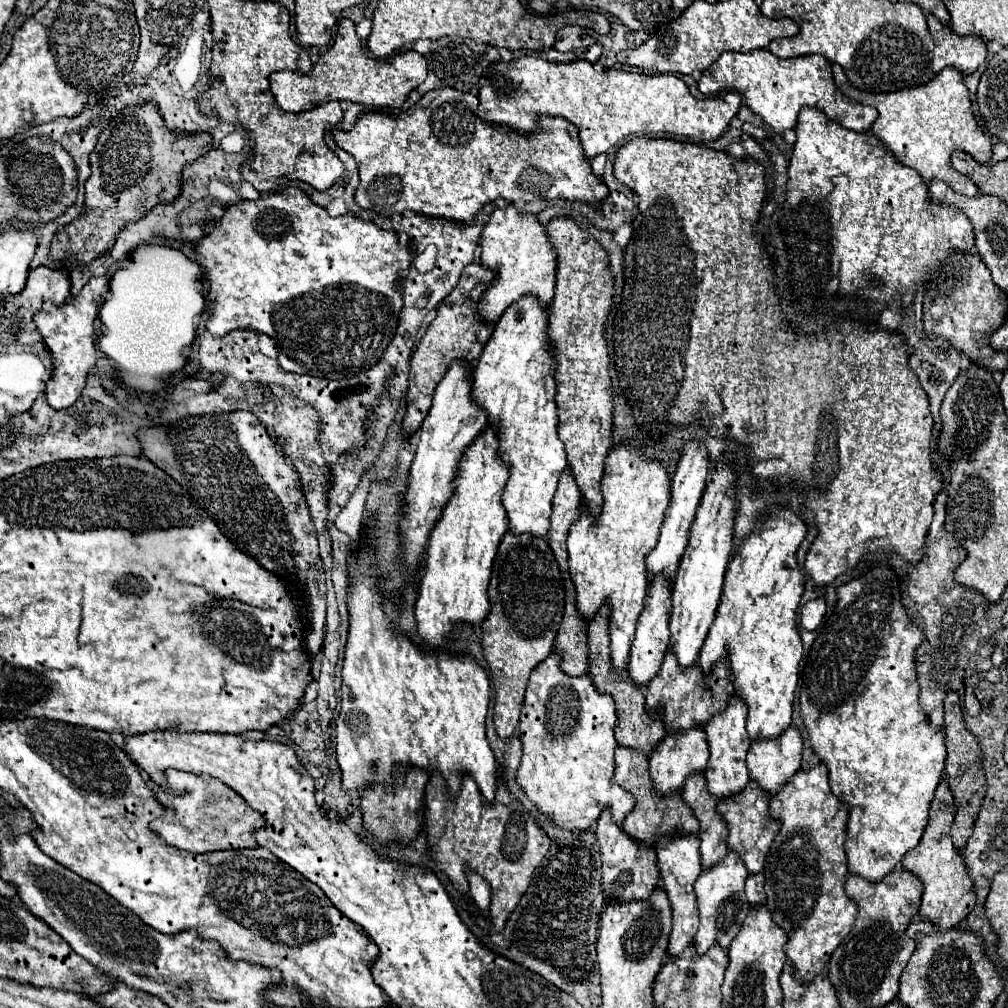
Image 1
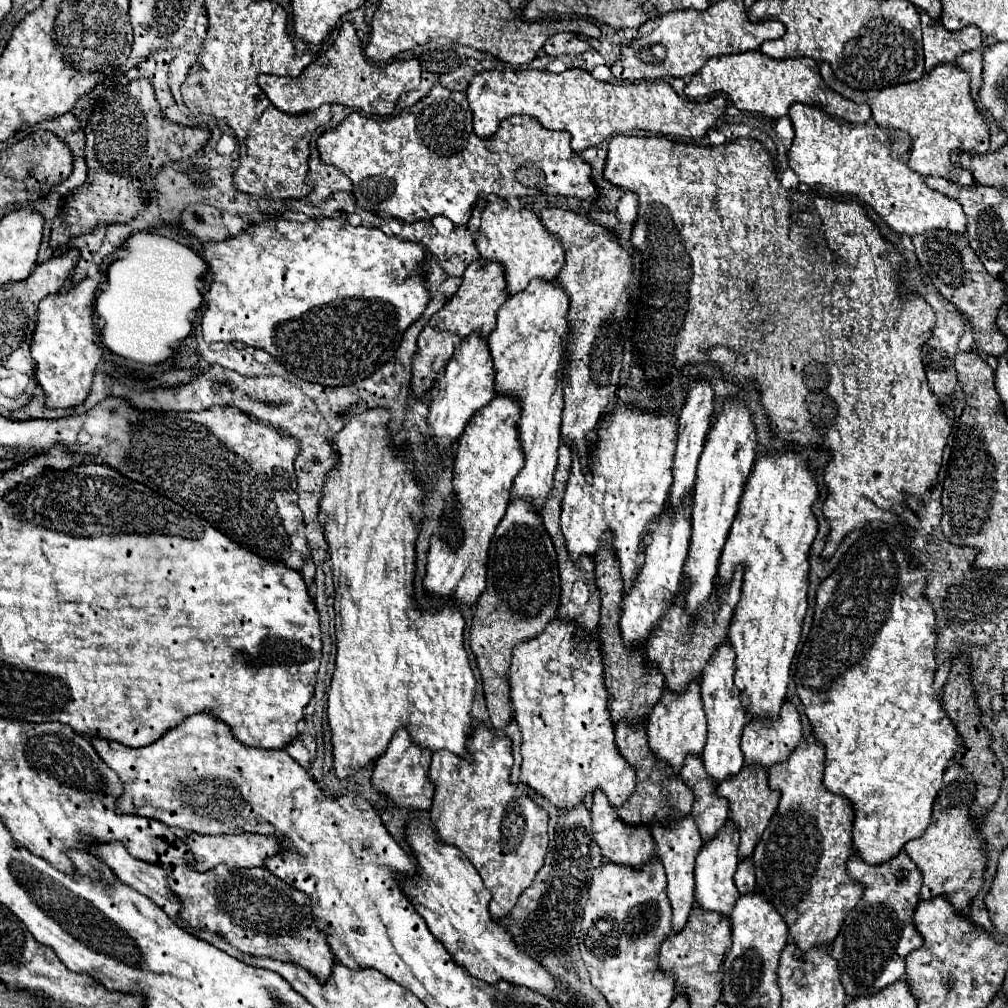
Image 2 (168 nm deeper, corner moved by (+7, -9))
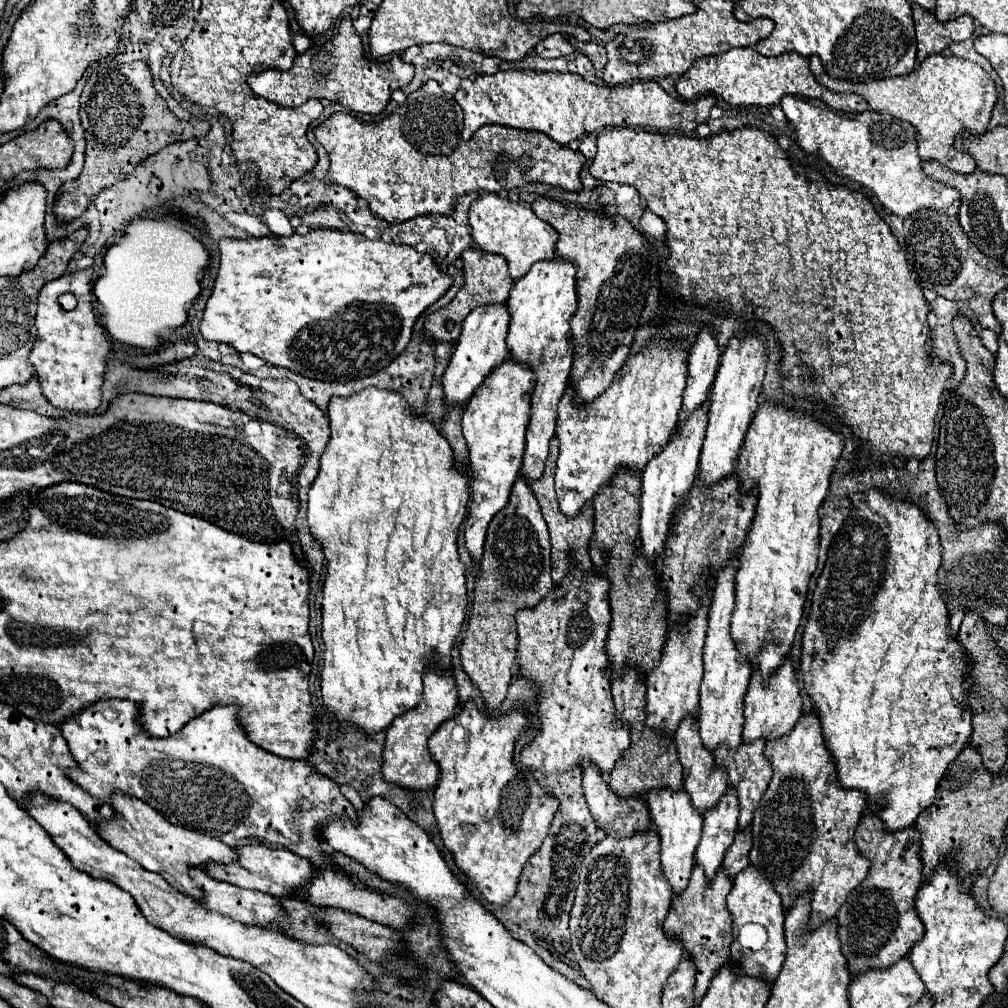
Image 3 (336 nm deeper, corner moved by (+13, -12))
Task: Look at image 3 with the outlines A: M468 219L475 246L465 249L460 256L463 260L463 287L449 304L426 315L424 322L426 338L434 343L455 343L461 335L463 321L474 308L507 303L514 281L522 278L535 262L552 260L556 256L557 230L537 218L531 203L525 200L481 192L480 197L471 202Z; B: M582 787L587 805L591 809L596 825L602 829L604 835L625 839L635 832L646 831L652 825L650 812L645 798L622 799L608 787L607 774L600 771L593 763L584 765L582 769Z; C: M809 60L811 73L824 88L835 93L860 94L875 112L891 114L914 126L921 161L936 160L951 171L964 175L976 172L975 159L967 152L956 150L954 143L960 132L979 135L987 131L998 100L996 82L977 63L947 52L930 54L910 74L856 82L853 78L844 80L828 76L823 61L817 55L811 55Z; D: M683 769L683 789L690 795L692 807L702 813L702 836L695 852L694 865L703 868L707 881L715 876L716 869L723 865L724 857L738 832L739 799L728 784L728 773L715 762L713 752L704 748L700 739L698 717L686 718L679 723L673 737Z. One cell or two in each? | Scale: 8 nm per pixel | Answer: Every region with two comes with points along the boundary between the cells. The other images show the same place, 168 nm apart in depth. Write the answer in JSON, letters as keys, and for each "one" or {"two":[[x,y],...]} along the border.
{"A":{"two":[[475,246],[484,251],[500,254],[507,262],[509,275],[514,280]]},"B":"one","C":"one","D":{"two":[[728,784],[714,806],[709,807],[702,813]]}}

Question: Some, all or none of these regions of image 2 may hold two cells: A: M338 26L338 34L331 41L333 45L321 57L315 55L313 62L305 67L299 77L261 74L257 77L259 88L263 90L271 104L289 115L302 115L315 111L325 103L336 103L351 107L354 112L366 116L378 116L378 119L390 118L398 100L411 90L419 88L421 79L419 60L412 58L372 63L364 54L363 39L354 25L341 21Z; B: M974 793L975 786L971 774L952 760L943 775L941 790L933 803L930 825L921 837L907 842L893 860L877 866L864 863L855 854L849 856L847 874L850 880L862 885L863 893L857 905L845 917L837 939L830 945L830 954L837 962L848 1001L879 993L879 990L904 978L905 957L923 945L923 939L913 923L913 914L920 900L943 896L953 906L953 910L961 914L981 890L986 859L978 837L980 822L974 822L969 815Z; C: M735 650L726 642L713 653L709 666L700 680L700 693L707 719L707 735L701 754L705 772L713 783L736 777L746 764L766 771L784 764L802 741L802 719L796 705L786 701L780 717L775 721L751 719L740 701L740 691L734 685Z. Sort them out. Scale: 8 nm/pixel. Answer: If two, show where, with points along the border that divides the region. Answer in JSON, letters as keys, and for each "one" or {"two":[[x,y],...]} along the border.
{"A":"one","B":{"two":[[904,849],[904,853],[921,875],[920,899]]},"C":{"two":[[751,719],[742,728],[740,736],[740,749],[745,763]]}}

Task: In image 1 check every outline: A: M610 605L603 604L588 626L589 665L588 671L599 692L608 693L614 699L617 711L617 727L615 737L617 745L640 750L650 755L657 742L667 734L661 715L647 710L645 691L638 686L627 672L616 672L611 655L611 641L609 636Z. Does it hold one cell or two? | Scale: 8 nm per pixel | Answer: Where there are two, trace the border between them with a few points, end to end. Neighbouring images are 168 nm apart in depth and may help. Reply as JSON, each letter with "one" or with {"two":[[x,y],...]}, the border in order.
{"A":"one"}

